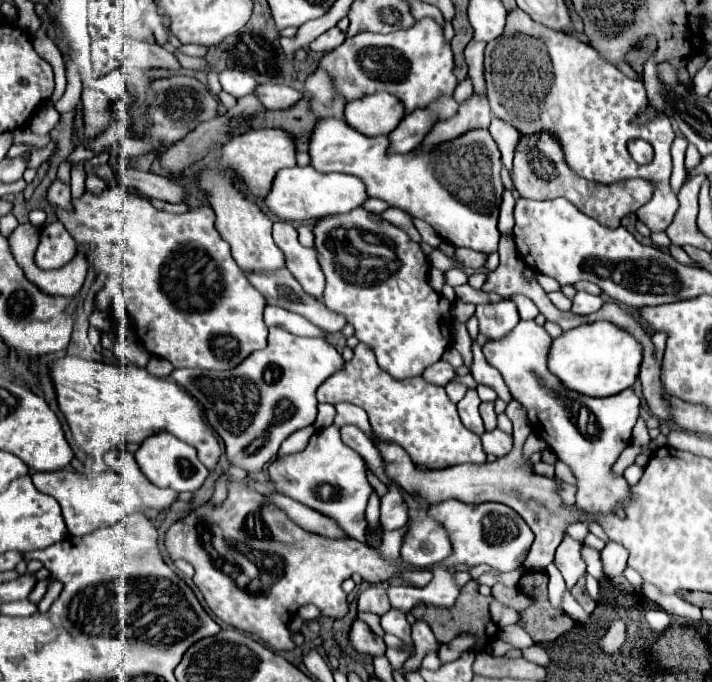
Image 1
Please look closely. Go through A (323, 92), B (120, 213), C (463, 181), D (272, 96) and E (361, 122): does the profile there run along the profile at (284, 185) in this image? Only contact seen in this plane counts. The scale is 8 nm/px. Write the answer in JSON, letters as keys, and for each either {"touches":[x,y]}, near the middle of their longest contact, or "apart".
{"A":"apart","B":"apart","C":{"touches":[343,173]},"D":"apart","E":"apart"}

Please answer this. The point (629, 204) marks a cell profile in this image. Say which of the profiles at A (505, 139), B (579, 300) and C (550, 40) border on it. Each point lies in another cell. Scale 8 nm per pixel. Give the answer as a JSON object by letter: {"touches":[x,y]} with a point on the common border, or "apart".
{"A":{"touches":[514,155]},"B":"apart","C":{"touches":[589,179]}}

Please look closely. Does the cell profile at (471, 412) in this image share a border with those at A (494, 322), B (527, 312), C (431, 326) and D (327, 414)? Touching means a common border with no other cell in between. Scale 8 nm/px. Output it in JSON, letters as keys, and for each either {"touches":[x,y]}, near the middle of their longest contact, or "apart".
{"A":"apart","B":"apart","C":"apart","D":"apart"}

